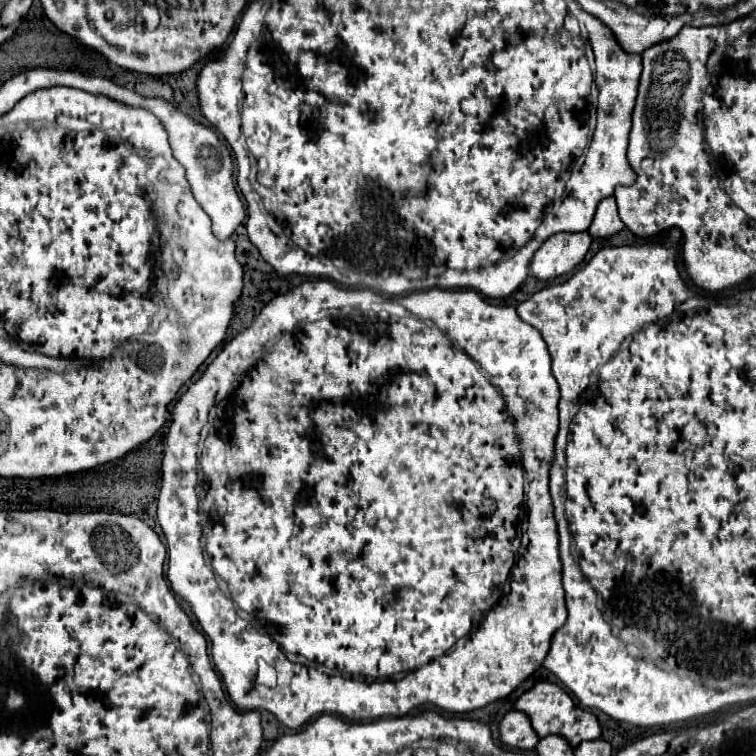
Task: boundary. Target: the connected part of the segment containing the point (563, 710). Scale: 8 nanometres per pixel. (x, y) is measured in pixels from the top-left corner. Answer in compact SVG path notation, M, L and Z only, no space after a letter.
M539 682L535 684L529 692L525 692L517 702L515 702L515 708L525 712L535 728L535 732L545 738L549 734L561 734L565 736L571 746L577 746L581 744L583 740L595 740L601 736L601 726L599 726L599 720L595 714L587 712L587 710L581 710L575 706L575 702L571 700L571 696L561 690L559 686L551 684L551 682Z

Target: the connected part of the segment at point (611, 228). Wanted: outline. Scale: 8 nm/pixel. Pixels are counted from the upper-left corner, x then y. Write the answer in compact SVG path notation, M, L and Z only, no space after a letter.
M613 196L609 198L603 198L601 204L597 206L597 214L593 218L593 224L589 228L591 236L609 236L609 234L615 234L623 228L623 222L619 218L619 212L617 212L617 202Z

